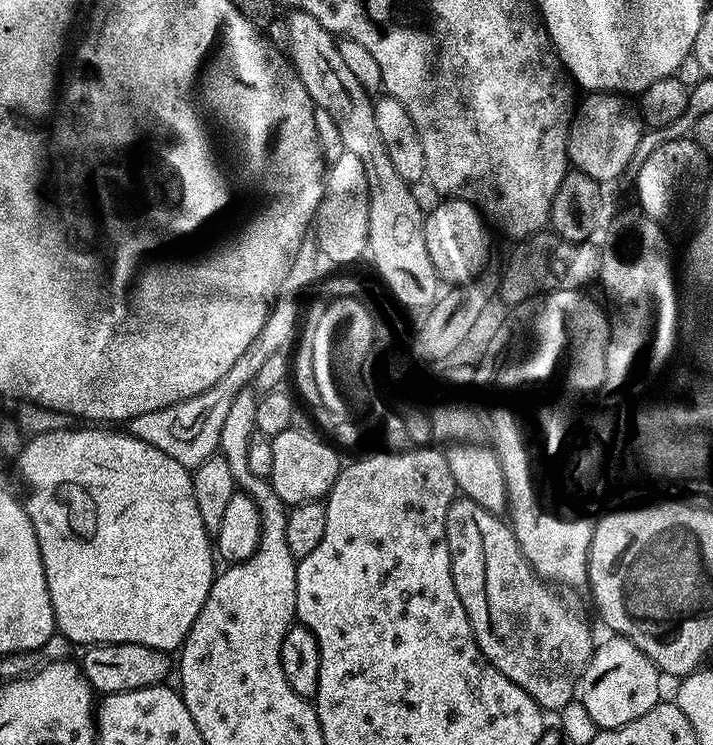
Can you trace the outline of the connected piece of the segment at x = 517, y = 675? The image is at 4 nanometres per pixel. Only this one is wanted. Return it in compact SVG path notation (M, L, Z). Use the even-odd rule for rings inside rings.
M457 495L446 510L446 542L450 550L450 566L458 598L468 615L472 633L481 654L510 682L514 682L541 709L562 709L578 692L580 675L594 651L594 639L588 620L559 596L557 589L543 580L522 554L516 536L495 512L478 506L468 496Z

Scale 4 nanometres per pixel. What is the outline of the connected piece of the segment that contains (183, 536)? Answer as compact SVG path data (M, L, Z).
M69 426L67 428L53 428L50 432L43 432L37 436L31 437L21 447L20 455L14 461L14 469L20 475L20 480L24 483L24 488L28 491L28 497L23 497L22 503L26 514L30 518L30 522L34 528L36 542L40 547L40 558L44 567L44 577L46 578L46 586L52 609L54 610L54 618L56 619L56 627L59 635L64 635L66 639L73 640L79 646L91 646L94 644L141 644L142 646L150 646L156 648L159 652L175 653L180 645L184 643L186 634L190 630L190 626L194 626L194 618L198 618L198 610L202 610L202 602L206 602L206 598L210 594L210 586L214 579L214 571L212 572L212 560L214 561L214 544L210 539L210 534L202 526L202 514L198 514L198 506L194 502L194 494L192 493L192 478L189 469L183 468L178 462L174 462L174 458L170 458L170 454L162 454L162 450L158 450L154 446L150 446L146 442L142 442L137 436L133 436L127 430L115 432L112 426L80 426L84 428L75 428Z

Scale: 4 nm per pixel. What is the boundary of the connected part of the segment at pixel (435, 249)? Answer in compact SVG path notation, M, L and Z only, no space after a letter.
M444 198L439 202L441 204L434 205L429 212L427 209L424 216L426 254L430 256L430 262L434 264L437 277L445 285L460 286L469 279L467 276L471 274L472 267L480 256L480 243L484 240L484 232L480 229L481 217L477 209L467 200Z

